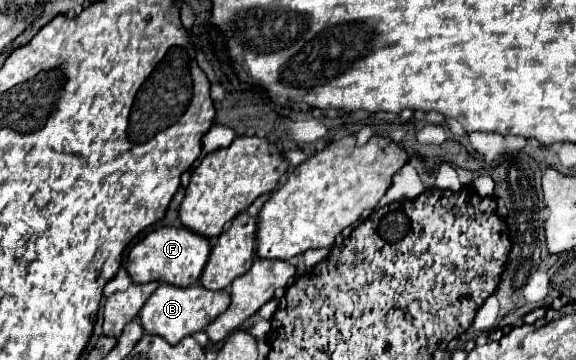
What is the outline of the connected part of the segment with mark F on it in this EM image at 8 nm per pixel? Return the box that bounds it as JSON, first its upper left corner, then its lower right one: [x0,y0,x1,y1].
[126,228,210,288]

